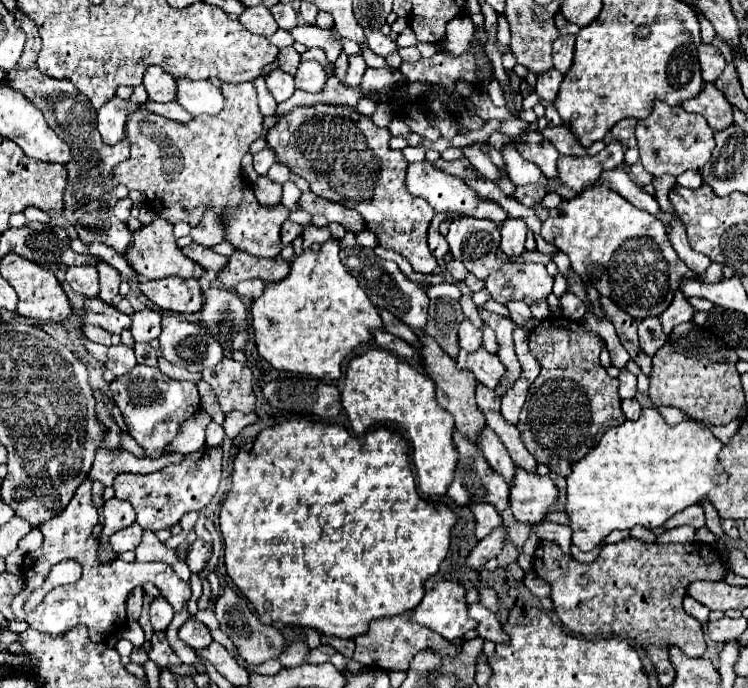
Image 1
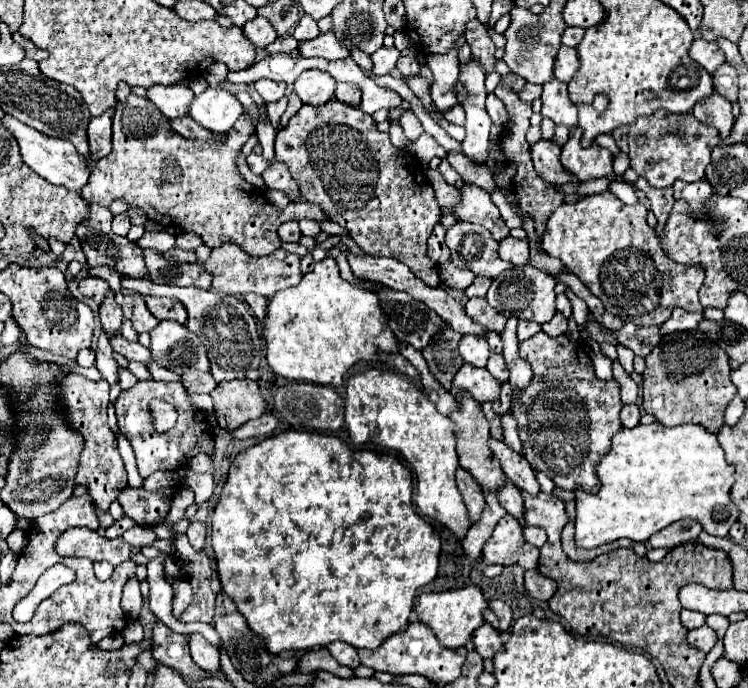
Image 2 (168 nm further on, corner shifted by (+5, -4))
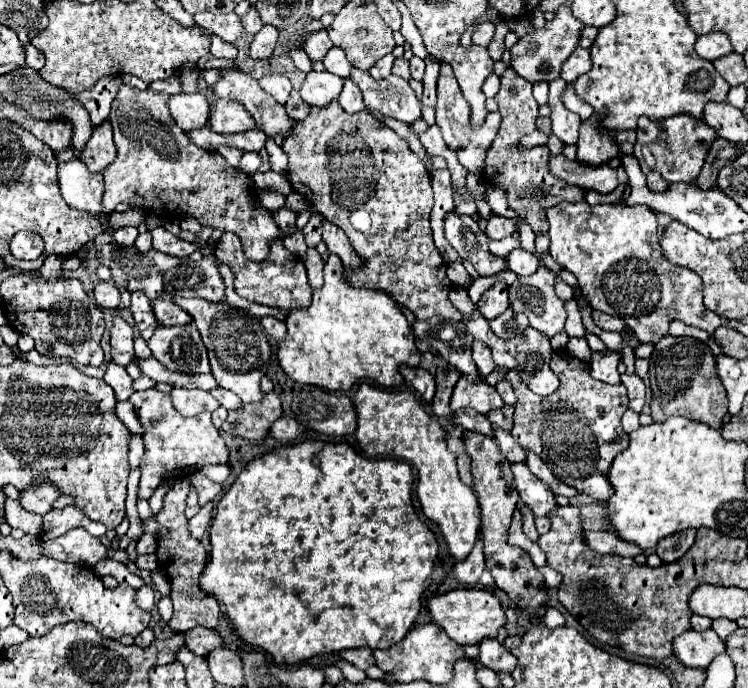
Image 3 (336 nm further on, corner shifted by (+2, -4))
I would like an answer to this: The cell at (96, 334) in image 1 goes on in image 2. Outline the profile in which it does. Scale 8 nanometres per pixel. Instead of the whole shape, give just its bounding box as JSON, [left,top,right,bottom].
[96,332,118,384]

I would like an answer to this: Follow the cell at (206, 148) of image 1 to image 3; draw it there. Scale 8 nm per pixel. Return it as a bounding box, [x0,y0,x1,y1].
[103,84,279,262]

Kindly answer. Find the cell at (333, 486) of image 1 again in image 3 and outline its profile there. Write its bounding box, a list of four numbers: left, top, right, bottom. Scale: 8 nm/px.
[199,440,437,664]

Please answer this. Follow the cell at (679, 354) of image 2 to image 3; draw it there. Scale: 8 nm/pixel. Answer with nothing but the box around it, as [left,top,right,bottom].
[649,336,727,430]

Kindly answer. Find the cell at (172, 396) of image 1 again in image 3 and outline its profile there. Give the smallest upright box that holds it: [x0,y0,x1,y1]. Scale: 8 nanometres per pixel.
[131,390,229,500]

